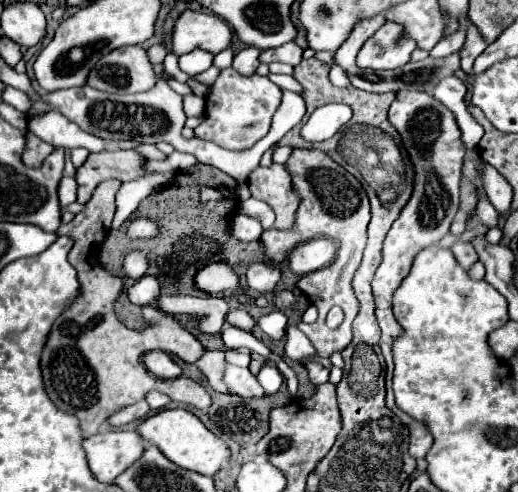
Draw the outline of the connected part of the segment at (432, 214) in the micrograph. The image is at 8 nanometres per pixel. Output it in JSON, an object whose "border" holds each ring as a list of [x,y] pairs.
{"border":[[[401,90],[397,92],[395,102],[389,108],[389,122],[397,128],[401,140],[403,140],[403,148],[409,154],[409,160],[413,162],[413,196],[409,198],[409,202],[405,204],[405,208],[401,210],[399,218],[393,222],[385,244],[383,244],[383,262],[377,268],[377,274],[373,278],[373,296],[375,296],[375,314],[381,326],[381,354],[385,360],[386,375],[386,406],[395,412],[401,422],[409,428],[411,432],[411,442],[409,442],[409,454],[413,458],[425,458],[427,450],[431,448],[431,434],[429,430],[413,420],[411,416],[407,416],[405,412],[401,412],[395,402],[393,402],[393,355],[392,343],[397,334],[401,332],[401,326],[397,324],[393,312],[391,312],[391,298],[393,292],[401,286],[401,280],[409,274],[411,262],[415,258],[415,254],[419,250],[423,250],[425,246],[437,244],[447,232],[449,226],[459,210],[459,182],[461,182],[461,166],[463,166],[463,156],[465,156],[465,144],[461,140],[461,130],[455,122],[455,116],[449,108],[445,108],[439,100],[427,96],[425,92],[415,92],[415,90]]]}

